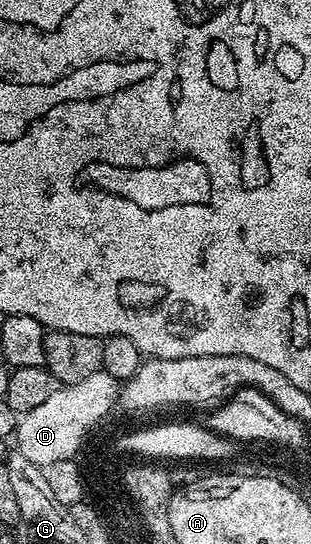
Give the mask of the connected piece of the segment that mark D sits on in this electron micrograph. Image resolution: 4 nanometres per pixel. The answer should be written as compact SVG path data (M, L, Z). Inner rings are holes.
M102 371L100 376L95 374L89 378L89 384L77 386L62 385L45 403L39 404L25 420L17 419L16 449L26 460L44 468L59 461L59 456L67 456L77 448L79 442L87 442L89 432L98 424L99 420L116 407L116 400L120 394L121 384L115 376ZM109 380L111 382L111 396L109 396Z

